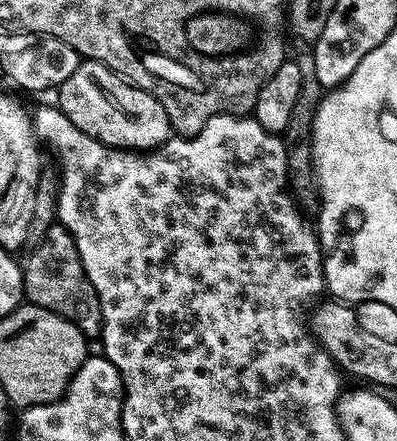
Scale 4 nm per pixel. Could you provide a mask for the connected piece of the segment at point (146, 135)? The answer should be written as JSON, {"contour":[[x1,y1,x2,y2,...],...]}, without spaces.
{"contour":[[80,63,75,73,61,83,56,95,56,106,60,107,67,121,105,147,128,153,149,153,171,137,169,118,156,97,128,83,102,63]]}

